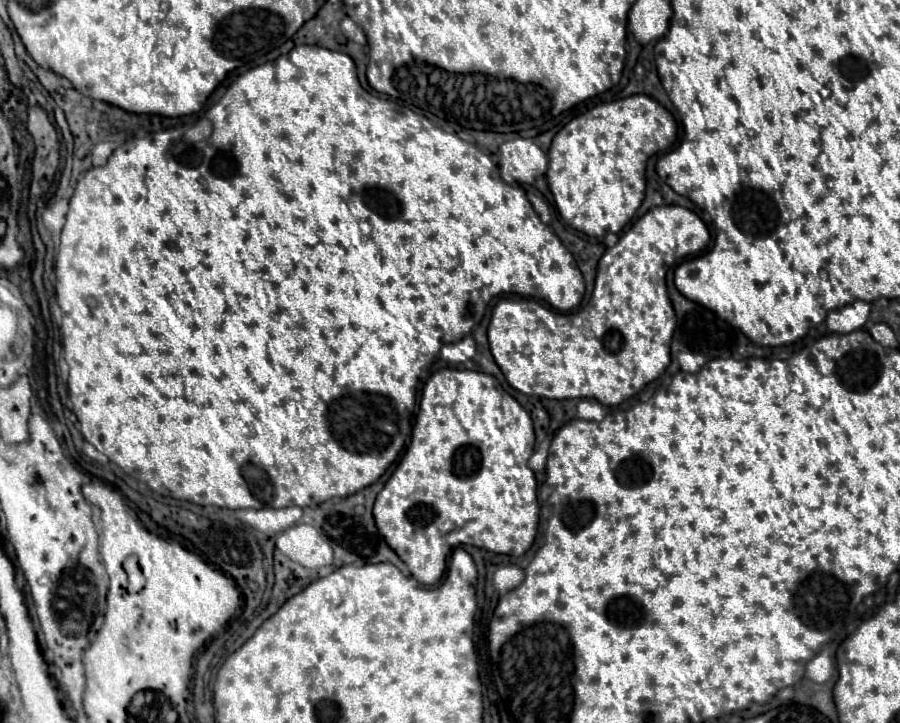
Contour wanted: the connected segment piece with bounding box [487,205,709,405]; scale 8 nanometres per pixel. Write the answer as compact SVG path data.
M679 205L651 207L599 259L595 289L585 307L571 313L559 313L545 309L543 304L533 299L501 299L493 307L487 337L491 355L509 385L525 395L547 399L595 399L601 405L619 405L633 397L647 383L655 381L671 361L669 343L677 319L667 297L665 267L701 253L707 243L709 231L693 211Z

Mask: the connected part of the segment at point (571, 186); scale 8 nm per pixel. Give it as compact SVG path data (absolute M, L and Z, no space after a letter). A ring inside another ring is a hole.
M647 95L601 103L573 117L557 131L547 153L547 183L563 221L593 237L603 237L609 231L619 233L645 197L645 163L649 155L673 145L675 135L673 115Z

